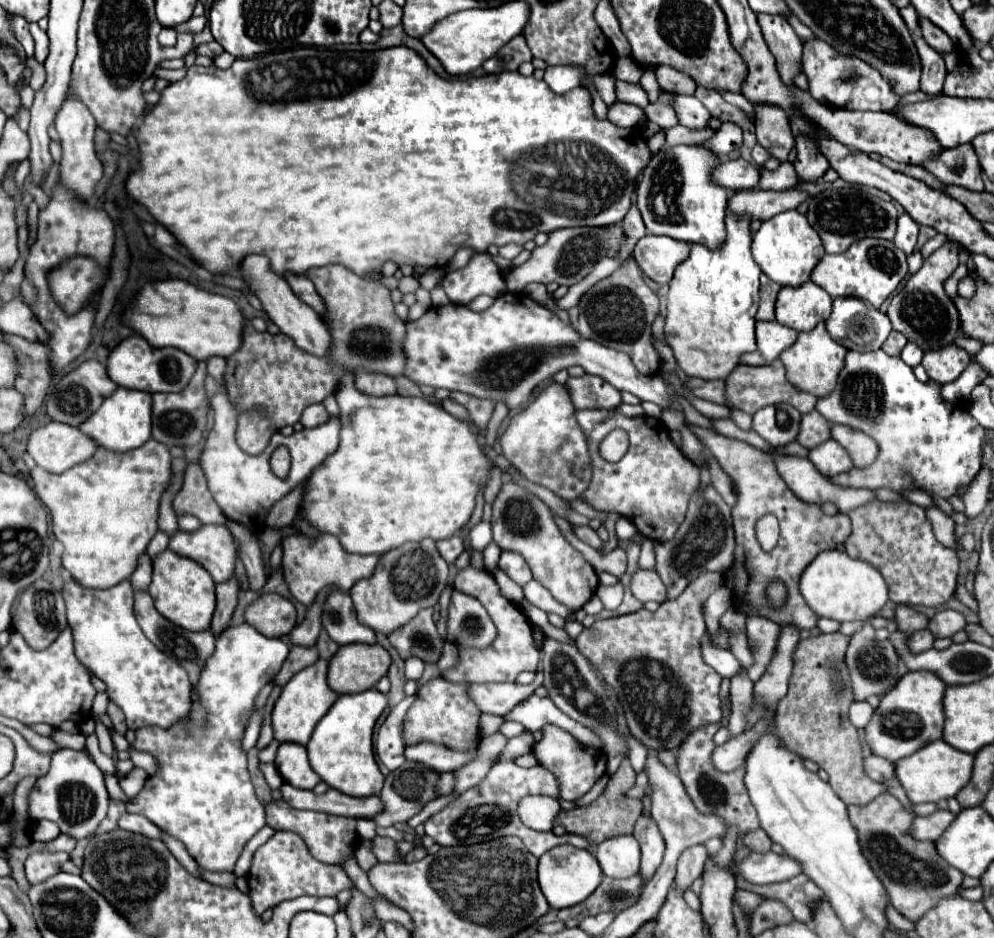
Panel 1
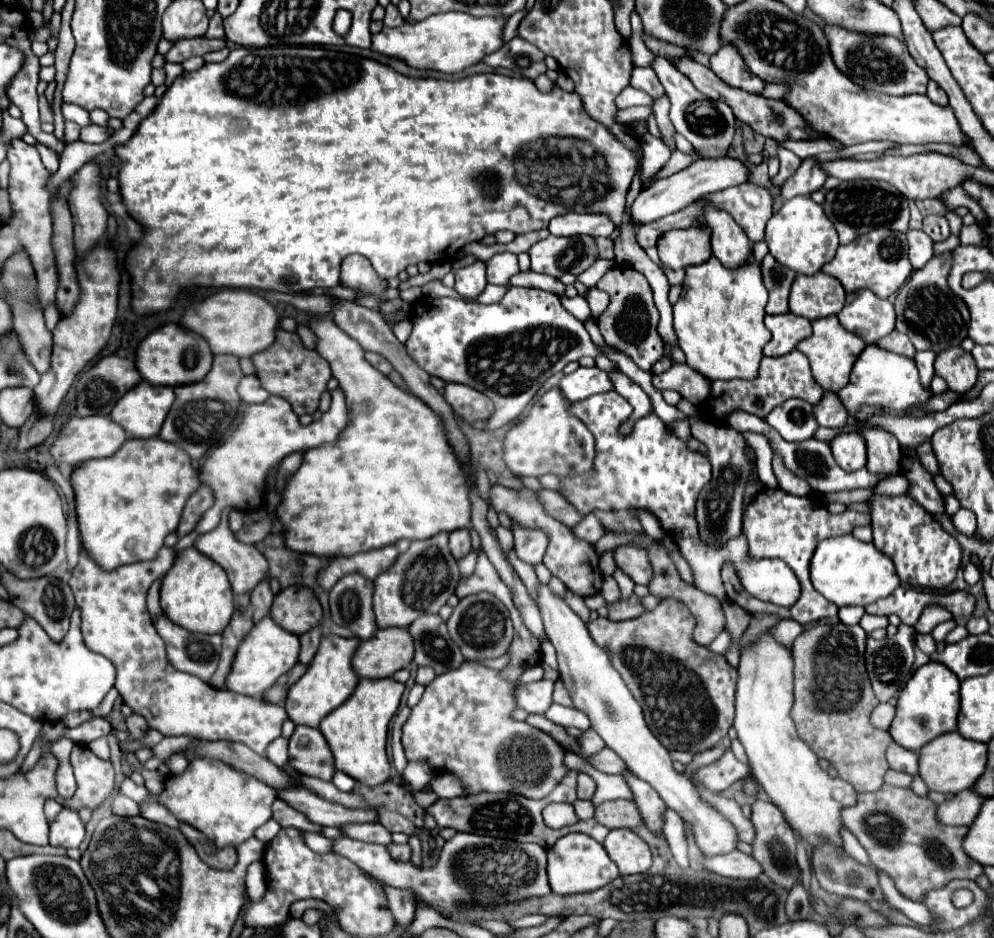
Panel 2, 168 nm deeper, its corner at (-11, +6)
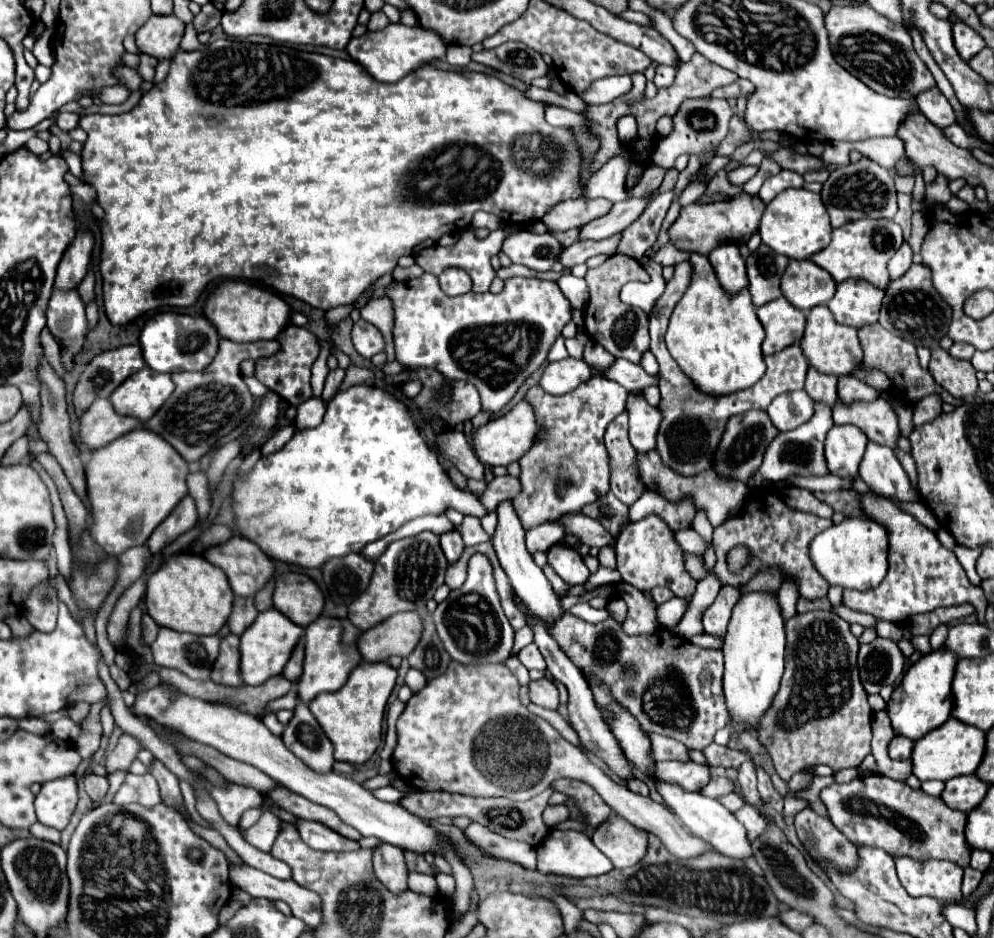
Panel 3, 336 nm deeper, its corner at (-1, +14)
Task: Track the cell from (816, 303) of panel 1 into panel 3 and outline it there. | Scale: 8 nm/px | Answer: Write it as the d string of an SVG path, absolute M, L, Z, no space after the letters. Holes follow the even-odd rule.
M790 260L782 276L782 294L792 306L808 312L818 304L828 304L834 292L836 282L824 268L818 268L812 260Z

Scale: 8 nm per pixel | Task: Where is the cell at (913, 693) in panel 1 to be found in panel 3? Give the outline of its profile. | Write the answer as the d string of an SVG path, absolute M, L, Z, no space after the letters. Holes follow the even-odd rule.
M940 648L922 656L916 664L912 664L906 670L902 682L894 688L892 698L886 706L894 734L906 736L910 740L920 740L924 734L938 728L950 718L950 710L952 710L950 684L952 684L956 660L958 658L954 656L954 652L946 652L946 648Z

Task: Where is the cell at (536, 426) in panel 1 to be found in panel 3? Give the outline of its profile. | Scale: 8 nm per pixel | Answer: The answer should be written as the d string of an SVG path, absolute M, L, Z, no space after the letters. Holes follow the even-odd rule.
M520 400L510 412L506 412L504 416L498 416L494 420L490 420L488 424L484 424L480 430L472 432L472 440L474 440L474 452L478 454L478 458L482 460L482 464L490 464L490 466L508 466L516 460L520 460L538 440L542 432L542 426L536 420L536 414L530 406L528 400Z

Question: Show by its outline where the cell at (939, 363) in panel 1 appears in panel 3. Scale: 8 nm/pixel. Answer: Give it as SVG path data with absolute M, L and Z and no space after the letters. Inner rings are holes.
M940 346L932 350L930 374L946 392L956 398L972 396L978 392L978 378L972 364L966 360L952 358L950 352Z

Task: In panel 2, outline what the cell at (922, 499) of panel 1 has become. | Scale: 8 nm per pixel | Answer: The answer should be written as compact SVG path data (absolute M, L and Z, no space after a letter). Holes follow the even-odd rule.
M900 474L900 476L896 476L896 478L884 478L884 480L880 480L872 490L874 490L874 494L878 494L878 496L898 496L898 494L904 494L906 488L908 488L908 482L906 482L906 478Z

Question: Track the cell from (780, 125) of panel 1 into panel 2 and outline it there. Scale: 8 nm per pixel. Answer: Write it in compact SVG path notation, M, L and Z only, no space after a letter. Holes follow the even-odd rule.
M778 148L778 160L780 160L780 172L772 178L772 184L774 184L774 186L784 184L786 178L790 178L790 176L798 170L798 166L800 166L800 162L802 162L796 154L792 154L792 152L786 150L786 148Z

